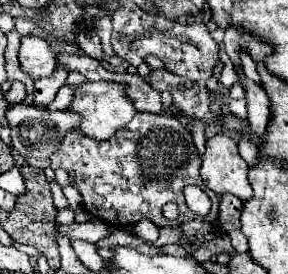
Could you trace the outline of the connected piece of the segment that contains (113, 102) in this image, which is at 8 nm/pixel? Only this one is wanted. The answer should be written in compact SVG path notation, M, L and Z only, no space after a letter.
M91 81L75 89L73 101L69 103L67 109L81 115L81 121L79 125L73 127L73 131L87 137L95 137L97 141L105 141L111 135L115 135L115 131L123 123L129 123L135 113L135 109L131 107L131 103L127 103L127 97L123 95L123 91L119 91L119 87L115 87L113 83L91 83Z

